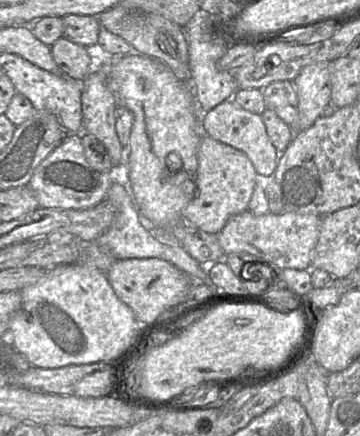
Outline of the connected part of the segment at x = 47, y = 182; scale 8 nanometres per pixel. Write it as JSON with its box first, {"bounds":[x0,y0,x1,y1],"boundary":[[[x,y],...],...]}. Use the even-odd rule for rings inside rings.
{"bounds":[28,135,114,210],"boundary":[[[67,135],[64,141],[35,169],[28,186],[37,197],[39,208],[82,210],[104,200],[114,179],[113,166],[109,172],[101,172],[88,164],[81,135]]]}

